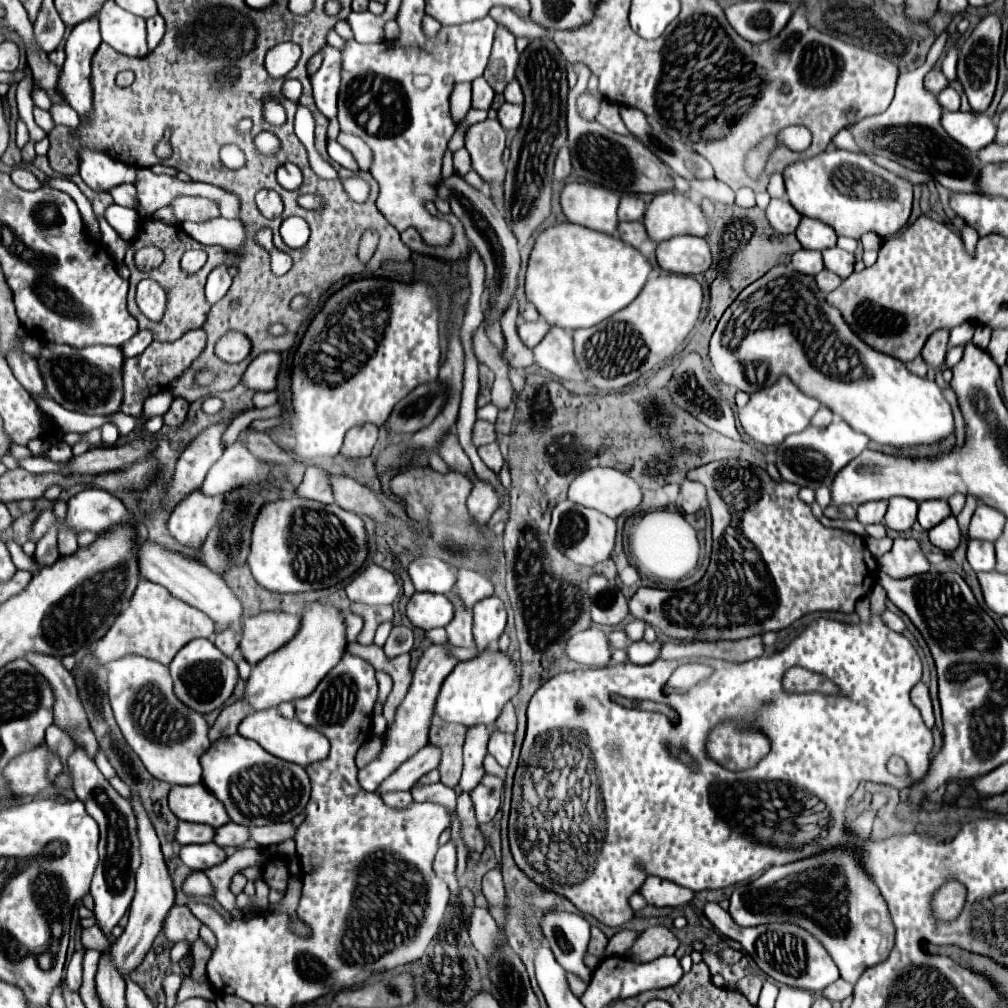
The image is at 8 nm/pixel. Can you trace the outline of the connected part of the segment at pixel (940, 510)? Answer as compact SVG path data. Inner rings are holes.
M926 500L918 508L918 522L924 530L934 528L948 516L950 516L950 506L946 500Z

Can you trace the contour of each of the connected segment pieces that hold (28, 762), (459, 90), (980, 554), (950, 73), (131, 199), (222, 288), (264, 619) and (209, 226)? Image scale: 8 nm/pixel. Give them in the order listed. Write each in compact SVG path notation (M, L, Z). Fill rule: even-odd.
M42 744L26 754L20 754L6 766L4 778L16 794L34 796L50 786L50 778L46 776L46 752L46 744Z
M456 84L454 86L454 92L450 96L450 108L452 108L452 116L454 116L454 122L460 124L462 118L466 116L466 112L470 110L470 84Z
M968 540L968 562L974 572L992 572L996 566L994 544L986 540Z
M950 48L944 62L942 62L942 72L947 77L949 83L957 78L956 74L956 48Z
M122 184L122 186L116 186L110 194L112 194L114 202L116 202L116 204L120 204L120 206L126 206L126 208L136 208L136 206L138 206L136 186L132 186L132 184Z
M220 264L216 266L210 274L208 274L208 282L206 282L206 298L210 304L216 304L230 288L232 284L232 276L228 274L228 266Z
M260 612L246 618L242 640L238 644L248 664L258 664L270 652L284 646L300 628L298 614L286 612Z
M214 218L208 222L184 222L182 230L200 244L216 244L230 252L242 250L246 242L246 230L240 220Z

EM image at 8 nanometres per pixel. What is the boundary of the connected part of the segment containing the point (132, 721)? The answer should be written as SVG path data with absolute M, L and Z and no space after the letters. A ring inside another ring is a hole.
M124 656L106 664L106 668L108 694L116 722L146 770L168 784L198 784L202 776L200 756L210 746L208 724L204 714L192 712L192 708L186 708L186 704L174 696L168 666L142 656Z

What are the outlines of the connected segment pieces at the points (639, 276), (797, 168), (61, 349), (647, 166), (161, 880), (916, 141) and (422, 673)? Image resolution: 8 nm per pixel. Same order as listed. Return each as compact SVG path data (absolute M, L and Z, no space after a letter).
M564 222L550 226L538 234L526 270L526 296L548 324L562 326L566 330L590 328L626 308L644 288L650 270L652 268L648 260L636 248L618 240L616 236L600 234L596 230Z
M824 150L822 154L796 162L784 170L786 194L792 206L808 218L832 226L838 236L860 240L862 234L874 232L880 238L894 236L904 228L912 210L912 184L890 170L878 166L864 152Z
M42 344L38 368L46 382L46 394L72 412L110 416L122 404L122 364L120 348L88 346L82 350L58 344Z
M576 92L568 100L568 148L572 154L572 168L580 180L604 186L620 194L658 194L674 190L674 178L664 168L658 156L654 156L640 140L632 136L620 136L610 132L598 122L590 122L578 116L574 100Z
M132 800L132 806L134 806L134 812L136 812L136 818L138 818L138 838L140 838L142 864L136 872L136 896L134 896L130 912L128 912L128 926L124 928L118 942L112 944L112 948L108 952L122 976L130 974L144 960L146 952L150 950L154 938L158 936L158 932L164 924L166 914L170 912L170 908L174 904L174 886L172 886L172 878L168 874L168 868L166 868L162 852L160 852L158 836L156 836L152 824L150 824L148 814L142 810L142 804L138 800Z
M930 58L930 62L922 64L920 68L900 74L892 104L882 114L866 116L860 122L848 126L848 130L856 144L870 154L890 158L908 170L926 172L952 192L974 192L982 164L976 154L968 152L944 132L940 126L940 104L936 96L926 92L922 86L922 76L926 76L934 62L936 60Z
M434 644L424 650L424 654L420 656L420 660L414 668L414 678L412 678L410 690L398 708L394 724L386 732L386 746L384 746L382 754L374 762L370 762L366 768L360 770L360 786L366 792L376 792L378 784L382 784L382 780L386 780L386 776L390 776L402 762L406 762L412 754L416 754L422 746L428 744L428 730L430 730L430 720L434 716L436 696L440 692L444 678L452 672L454 666L456 666L456 660L446 654L444 644L440 644L440 646Z

